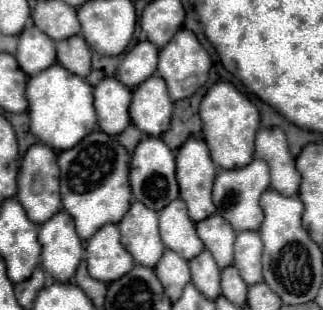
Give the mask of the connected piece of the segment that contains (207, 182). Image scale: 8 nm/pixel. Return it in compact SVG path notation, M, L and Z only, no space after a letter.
M189 138L177 150L177 182L193 222L201 222L217 210L211 200L215 174L215 164L209 158L209 148L203 140Z

